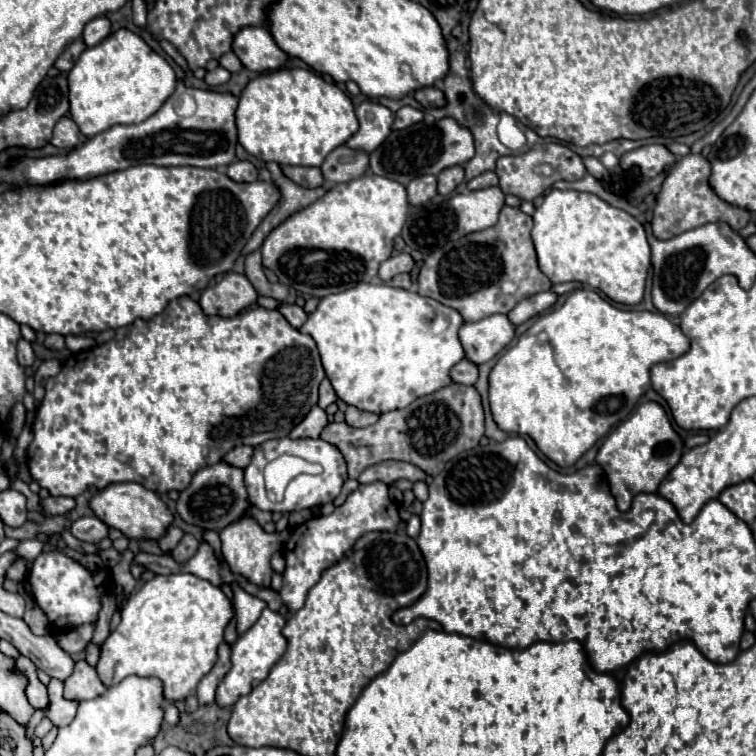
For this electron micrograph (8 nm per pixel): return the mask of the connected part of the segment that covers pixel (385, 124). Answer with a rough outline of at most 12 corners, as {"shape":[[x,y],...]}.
{"shape":[[379,103],[357,107],[359,131],[347,147],[373,153],[391,133],[393,113]]}

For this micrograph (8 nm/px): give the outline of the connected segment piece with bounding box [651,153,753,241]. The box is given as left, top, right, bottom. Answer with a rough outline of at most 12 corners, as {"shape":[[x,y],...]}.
{"shape":[[689,153],[665,177],[653,235],[715,221],[743,229],[751,211],[723,201],[711,167]]}

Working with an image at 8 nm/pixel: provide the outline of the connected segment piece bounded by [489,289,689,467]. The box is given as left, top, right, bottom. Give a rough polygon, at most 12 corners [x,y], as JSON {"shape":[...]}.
{"shape":[[573,291],[501,355],[493,419],[571,467],[689,351]]}

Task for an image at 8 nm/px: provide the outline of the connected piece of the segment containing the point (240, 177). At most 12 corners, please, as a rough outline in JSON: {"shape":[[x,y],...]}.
{"shape":[[249,161],[231,163],[225,171],[233,181],[257,181]]}

